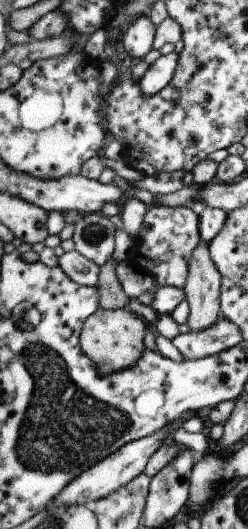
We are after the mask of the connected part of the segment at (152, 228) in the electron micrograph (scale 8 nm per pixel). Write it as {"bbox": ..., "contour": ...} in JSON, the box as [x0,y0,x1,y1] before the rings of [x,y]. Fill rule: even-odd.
{"bbox":[127,205,201,289],"contour":[[[154,205],[146,213],[142,234],[135,246],[130,249],[127,260],[150,273],[158,287],[172,285],[183,289],[190,274],[192,254],[200,246],[200,242],[201,218],[193,208]]]}

